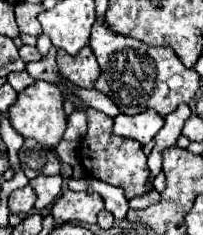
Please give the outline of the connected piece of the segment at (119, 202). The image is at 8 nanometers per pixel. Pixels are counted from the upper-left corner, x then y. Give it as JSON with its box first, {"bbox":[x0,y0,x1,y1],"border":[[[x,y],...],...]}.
{"bbox":[86,179,128,219],"border":[[[92,179],[92,181],[88,183],[86,193],[98,193],[98,195],[104,199],[106,211],[110,211],[116,219],[124,219],[124,217],[126,217],[126,211],[128,211],[128,199],[124,197],[124,191],[122,191],[122,189],[112,187],[112,185],[104,183],[104,181]]]}

